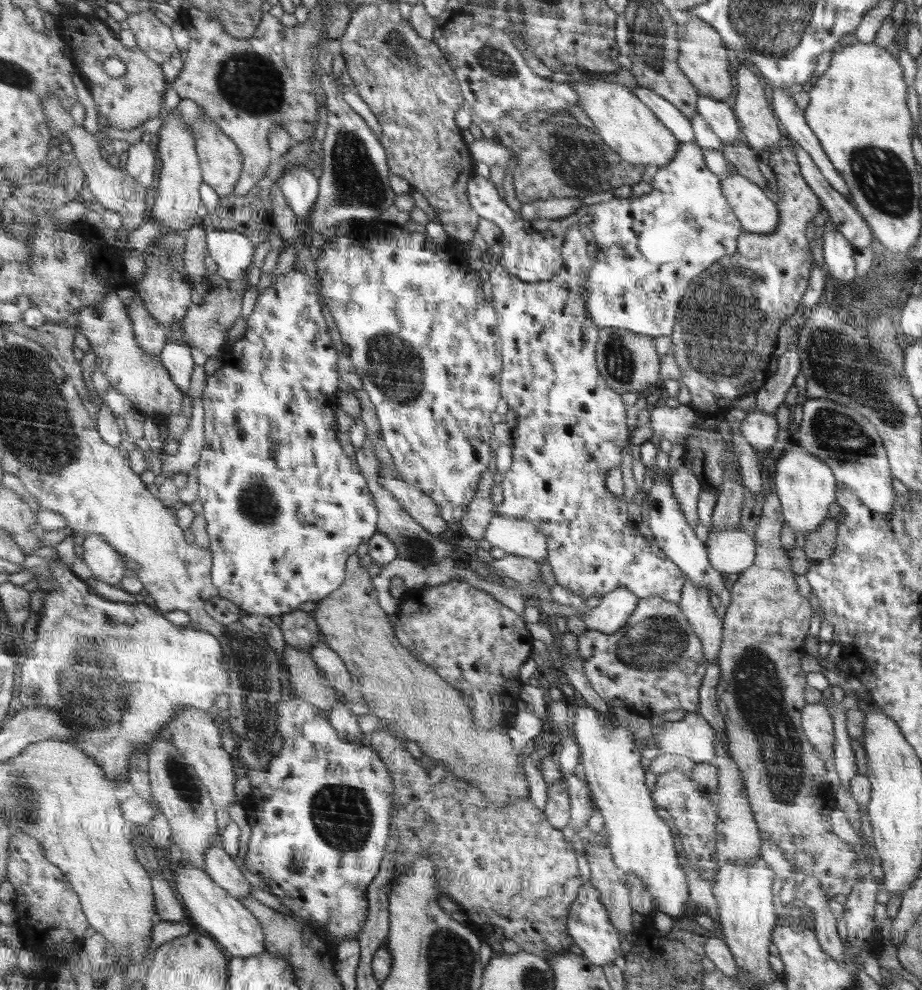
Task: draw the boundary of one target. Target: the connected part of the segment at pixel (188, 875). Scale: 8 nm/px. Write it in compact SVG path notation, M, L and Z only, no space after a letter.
M186 862L178 864L173 874L176 887L190 910L189 920L195 921L203 931L209 932L226 952L230 952L233 957L247 957L265 950L264 931L256 917L236 897L230 896L213 882L205 870Z

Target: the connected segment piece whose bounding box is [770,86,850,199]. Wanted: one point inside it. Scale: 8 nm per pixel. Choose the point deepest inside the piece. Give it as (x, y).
(793, 120)

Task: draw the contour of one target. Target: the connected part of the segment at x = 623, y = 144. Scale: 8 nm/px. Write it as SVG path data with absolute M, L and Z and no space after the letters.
M578 78L569 82L578 95L578 104L594 123L601 139L613 148L622 160L630 164L646 165L649 171L664 167L680 148L680 140L666 128L649 105L645 105L628 87L602 80L587 81Z

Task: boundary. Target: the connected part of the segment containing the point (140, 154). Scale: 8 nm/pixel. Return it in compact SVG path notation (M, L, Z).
M140 141L131 145L124 163L127 171L148 189L158 185L159 172L156 166L159 160L154 148L148 142Z

